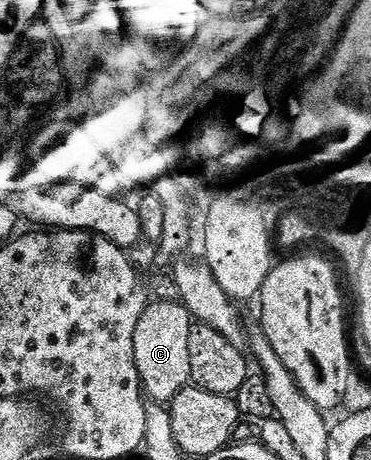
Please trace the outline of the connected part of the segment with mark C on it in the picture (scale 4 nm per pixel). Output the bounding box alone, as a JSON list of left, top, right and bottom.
[133,301,193,404]

